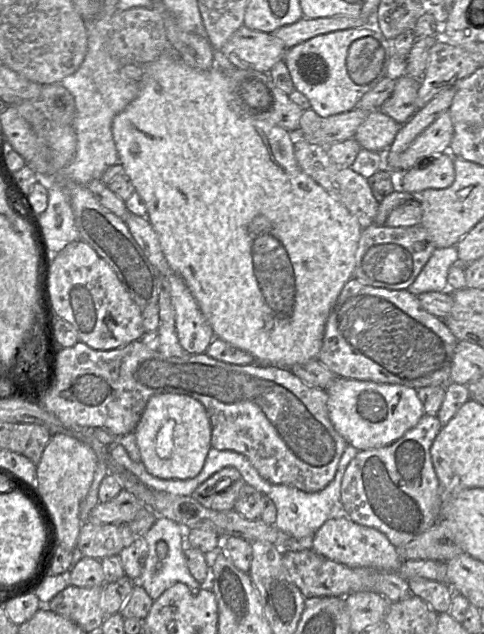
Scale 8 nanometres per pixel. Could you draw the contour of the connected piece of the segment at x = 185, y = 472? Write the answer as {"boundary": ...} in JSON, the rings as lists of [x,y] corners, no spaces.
{"boundary":[[[181,394],[152,396],[133,432],[147,471],[164,480],[188,480],[202,470],[211,449],[211,423],[205,407],[196,399]]]}

